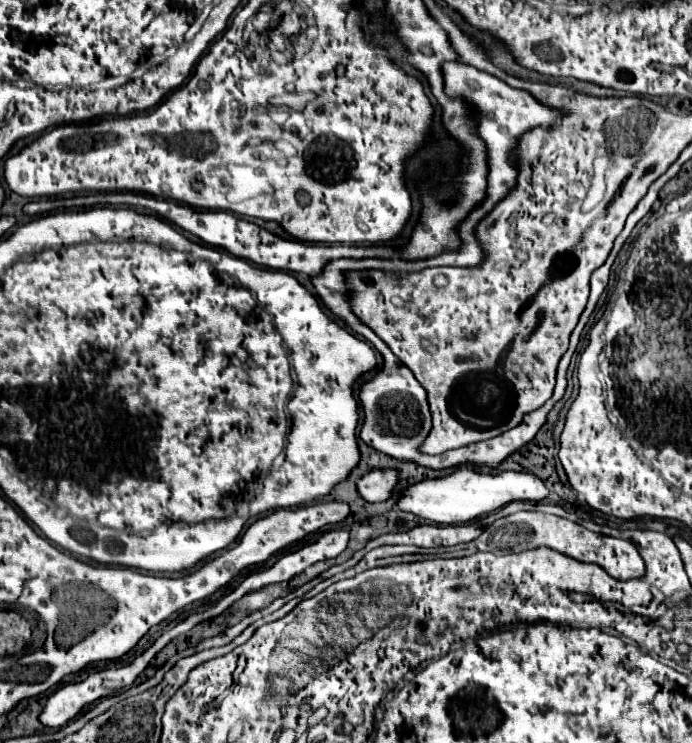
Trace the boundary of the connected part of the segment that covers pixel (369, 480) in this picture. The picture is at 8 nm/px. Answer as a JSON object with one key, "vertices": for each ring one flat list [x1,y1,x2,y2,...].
{"vertices":[[382,469,382,471,370,471,362,479,358,479,356,489,364,501,378,503,392,497,396,483,398,483,398,471]]}

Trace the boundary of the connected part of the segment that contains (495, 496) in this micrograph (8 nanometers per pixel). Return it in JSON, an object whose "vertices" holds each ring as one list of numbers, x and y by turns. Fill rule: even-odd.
{"vertices":[[458,467,452,475,446,475,440,479,424,479,408,489,402,489,398,493,396,505,404,513,414,513,414,515,418,515,426,521,434,521,438,525,460,525,460,523,478,519,482,515,488,515,512,501,540,503,546,497,548,497,548,489,536,475,516,473,516,471,480,473,472,467],[436,481,440,481,440,499,438,499]]}

